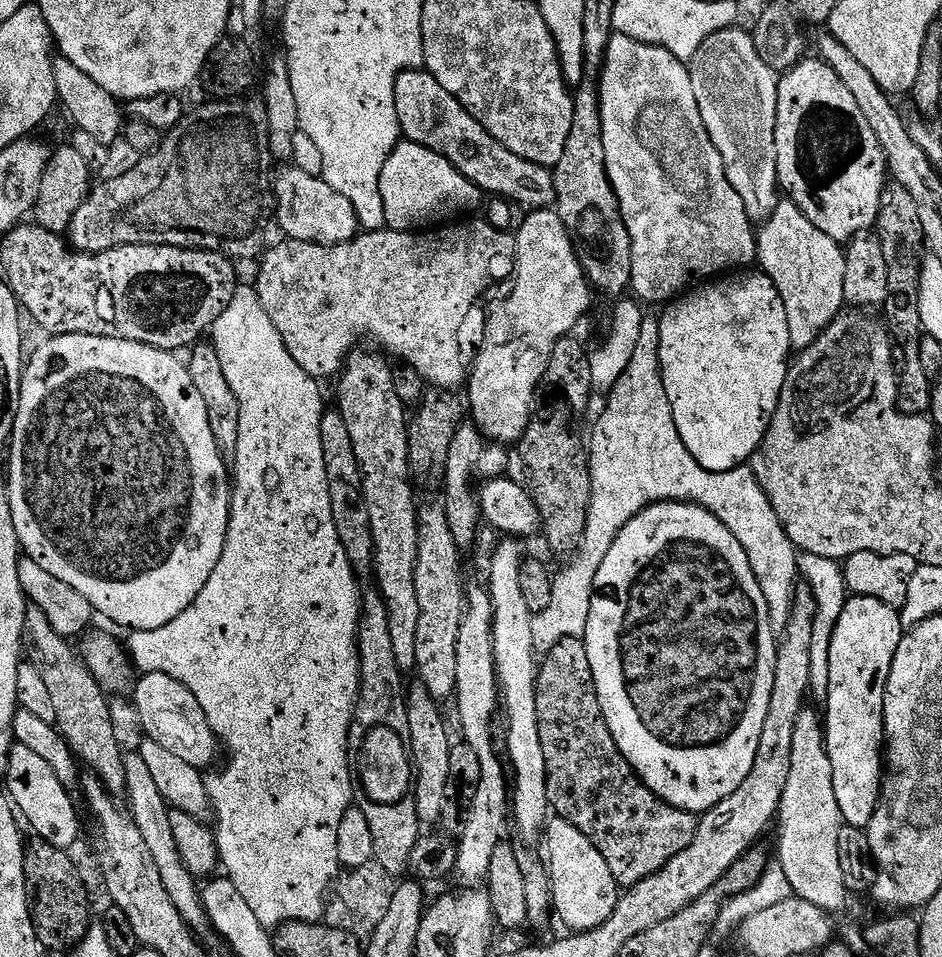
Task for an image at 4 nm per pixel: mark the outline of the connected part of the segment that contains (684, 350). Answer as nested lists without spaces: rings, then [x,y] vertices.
[[[748,270],[743,274],[728,274],[715,282],[705,283],[703,286],[693,287],[679,298],[671,301],[663,309],[664,316],[659,317],[662,343],[660,345],[660,373],[666,386],[666,394],[670,398],[670,406],[674,414],[674,426],[678,426],[678,434],[690,450],[694,462],[711,472],[729,472],[735,468],[747,465],[752,455],[758,450],[762,438],[772,421],[772,415],[782,394],[782,386],[788,377],[788,366],[794,349],[790,342],[790,326],[786,322],[786,306],[770,278],[759,270]]]

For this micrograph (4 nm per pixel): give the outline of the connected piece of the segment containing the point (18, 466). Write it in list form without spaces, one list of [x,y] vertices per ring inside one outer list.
[[[66,334],[65,336],[51,337],[45,339],[45,341],[45,344],[33,356],[31,353],[27,357],[24,365],[24,377],[20,383],[20,401],[14,418],[10,451],[7,453],[9,456],[6,483],[8,485],[8,497],[10,498],[10,514],[14,514],[14,530],[20,539],[23,555],[29,560],[38,562],[38,566],[42,566],[42,570],[48,571],[49,574],[54,574],[54,578],[66,582],[66,586],[74,586],[74,590],[78,590],[78,594],[82,594],[82,598],[86,598],[86,602],[90,602],[93,610],[112,618],[121,629],[126,630],[128,628],[127,630],[132,632],[158,630],[162,626],[166,626],[166,622],[174,622],[174,618],[178,618],[178,614],[182,614],[182,610],[186,610],[192,605],[194,598],[198,598],[198,594],[206,586],[206,582],[210,582],[210,574],[214,574],[214,566],[218,566],[218,558],[222,558],[222,550],[228,533],[228,520],[232,516],[234,484],[230,479],[229,465],[224,463],[222,454],[218,450],[218,442],[214,442],[214,433],[210,430],[210,418],[206,414],[206,405],[202,403],[202,397],[198,394],[198,389],[194,387],[193,380],[190,379],[187,363],[183,359],[179,360],[179,355],[176,352],[163,352],[161,348],[146,346],[138,342],[106,338],[105,336],[91,336],[90,334]]]

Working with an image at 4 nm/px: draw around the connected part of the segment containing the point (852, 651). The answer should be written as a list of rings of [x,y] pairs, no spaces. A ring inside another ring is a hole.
[[[855,594],[849,595],[842,610],[842,618],[838,618],[838,626],[834,626],[830,642],[829,696],[824,708],[826,710],[823,709],[822,712],[822,719],[824,742],[833,771],[834,795],[838,800],[838,810],[841,811],[843,823],[849,828],[867,829],[880,801],[882,773],[886,767],[886,760],[882,755],[886,748],[884,738],[886,682],[890,678],[890,666],[894,666],[894,654],[898,654],[898,646],[905,631],[897,609],[891,608],[886,602],[878,602],[878,598],[866,598]]]

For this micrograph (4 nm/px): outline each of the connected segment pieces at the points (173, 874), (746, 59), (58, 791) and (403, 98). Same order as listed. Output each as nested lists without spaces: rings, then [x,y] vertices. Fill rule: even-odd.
[[[130,752],[125,755],[124,765],[126,766],[126,801],[130,806],[130,815],[138,830],[141,831],[142,838],[149,847],[154,862],[157,863],[158,874],[161,875],[162,886],[166,888],[170,900],[174,906],[178,907],[178,912],[187,921],[189,927],[197,933],[209,929],[207,912],[204,909],[203,899],[197,879],[192,876],[188,867],[184,864],[181,852],[178,850],[177,842],[174,839],[174,832],[170,827],[170,808],[166,800],[159,793],[158,786],[155,785],[151,771],[147,768],[139,752]],[[197,884],[197,886],[196,886]],[[200,931],[200,932],[199,932]]]
[[[740,26],[710,34],[693,54],[688,70],[694,82],[694,98],[702,110],[702,122],[722,154],[726,178],[738,190],[753,222],[769,220],[782,199],[776,161],[776,115],[778,114],[777,69],[764,60],[757,41]]]
[[[16,744],[8,759],[7,795],[18,809],[19,815],[28,819],[35,835],[45,839],[50,846],[71,849],[71,844],[80,836],[80,820],[76,817],[76,808],[72,805],[70,792],[63,788],[49,763],[38,754]]]
[[[413,70],[403,72],[396,79],[396,105],[398,106],[398,120],[403,139],[409,144],[426,146],[426,150],[434,150],[442,154],[462,175],[474,186],[478,186],[481,193],[492,196],[505,196],[508,200],[513,200],[516,204],[525,204],[525,209],[539,210],[555,205],[557,203],[556,177],[553,169],[543,168],[526,158],[518,158],[498,138],[494,138],[488,131],[475,120],[472,115],[465,110],[462,102],[446,90],[427,70]]]

